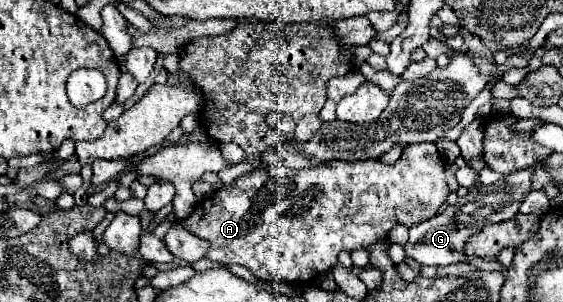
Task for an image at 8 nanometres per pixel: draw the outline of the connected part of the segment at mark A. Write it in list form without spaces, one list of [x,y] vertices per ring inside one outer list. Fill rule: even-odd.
[[[424,142],[404,148],[394,166],[386,166],[380,160],[332,160],[300,172],[284,166],[260,168],[236,178],[230,186],[222,186],[204,202],[196,202],[192,214],[180,220],[180,224],[188,228],[188,232],[212,244],[208,254],[210,260],[246,266],[258,280],[308,286],[338,264],[340,250],[352,252],[356,248],[374,246],[376,242],[386,240],[388,232],[396,224],[412,228],[414,224],[436,216],[448,194],[450,190],[444,178],[444,160],[434,144]]]

